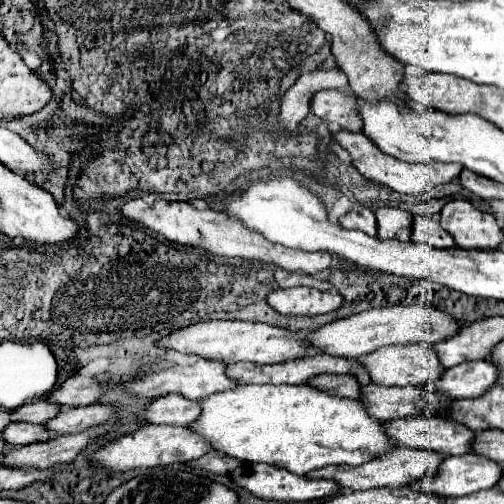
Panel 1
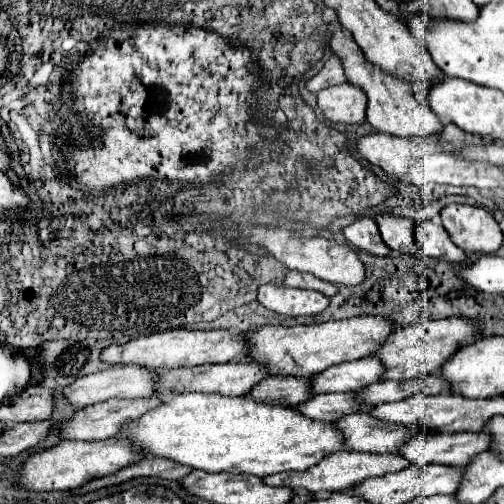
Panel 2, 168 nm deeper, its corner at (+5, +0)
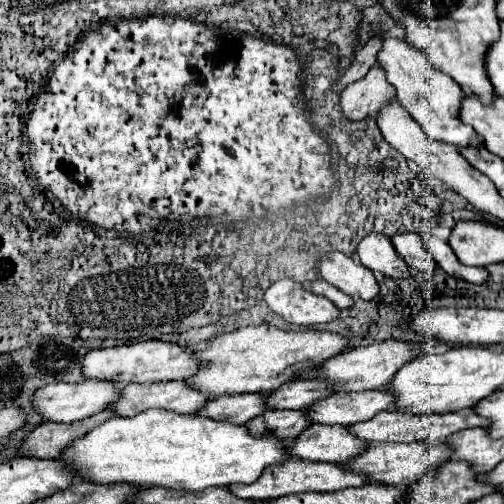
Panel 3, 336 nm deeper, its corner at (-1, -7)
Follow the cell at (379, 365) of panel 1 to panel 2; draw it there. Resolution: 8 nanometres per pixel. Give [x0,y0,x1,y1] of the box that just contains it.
[312,357,384,393]

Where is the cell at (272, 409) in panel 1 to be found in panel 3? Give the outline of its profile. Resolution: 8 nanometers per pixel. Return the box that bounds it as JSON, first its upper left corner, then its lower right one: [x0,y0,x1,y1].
[58,410,288,492]

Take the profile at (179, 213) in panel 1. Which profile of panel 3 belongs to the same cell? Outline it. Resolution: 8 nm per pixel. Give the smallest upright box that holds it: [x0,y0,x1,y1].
[318,252,380,300]

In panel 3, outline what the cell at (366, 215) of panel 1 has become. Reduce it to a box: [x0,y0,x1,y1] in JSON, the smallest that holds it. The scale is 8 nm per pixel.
[358,232,410,278]

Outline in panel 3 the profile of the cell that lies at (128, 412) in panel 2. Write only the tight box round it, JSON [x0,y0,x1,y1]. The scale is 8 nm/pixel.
[20,410,114,458]

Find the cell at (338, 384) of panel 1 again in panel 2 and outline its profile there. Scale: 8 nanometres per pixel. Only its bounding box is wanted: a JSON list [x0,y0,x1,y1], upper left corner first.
[250,377,314,405]

